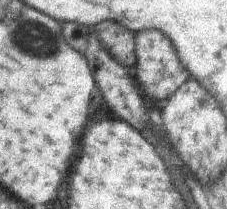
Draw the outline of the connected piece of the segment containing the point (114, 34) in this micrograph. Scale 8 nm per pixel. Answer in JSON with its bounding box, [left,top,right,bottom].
[93,20,135,69]

